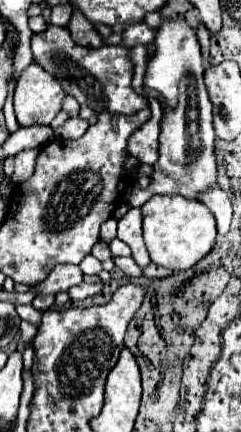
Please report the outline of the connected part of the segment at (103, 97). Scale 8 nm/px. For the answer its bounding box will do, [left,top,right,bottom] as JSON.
[32,25,148,115]

